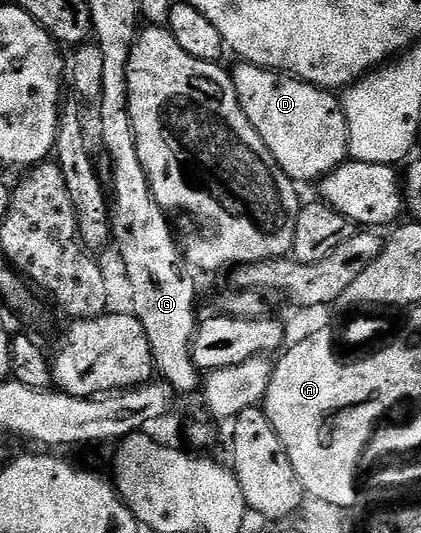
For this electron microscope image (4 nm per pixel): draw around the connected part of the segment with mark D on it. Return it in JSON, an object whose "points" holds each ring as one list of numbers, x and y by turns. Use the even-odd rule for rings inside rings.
{"points":[[241,61,236,65,231,74,243,113,285,175,294,181,317,181,346,162,349,130,340,98,332,90,304,83,292,75,268,71,254,63]]}

